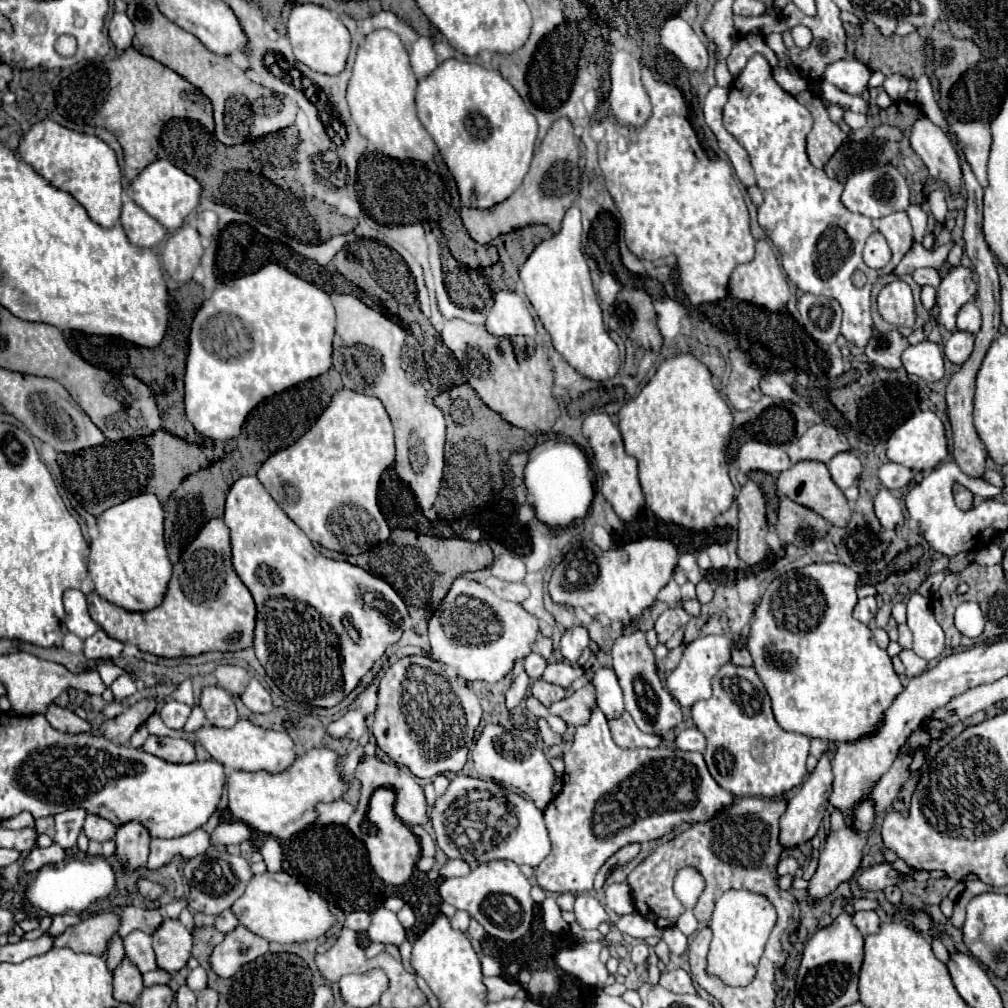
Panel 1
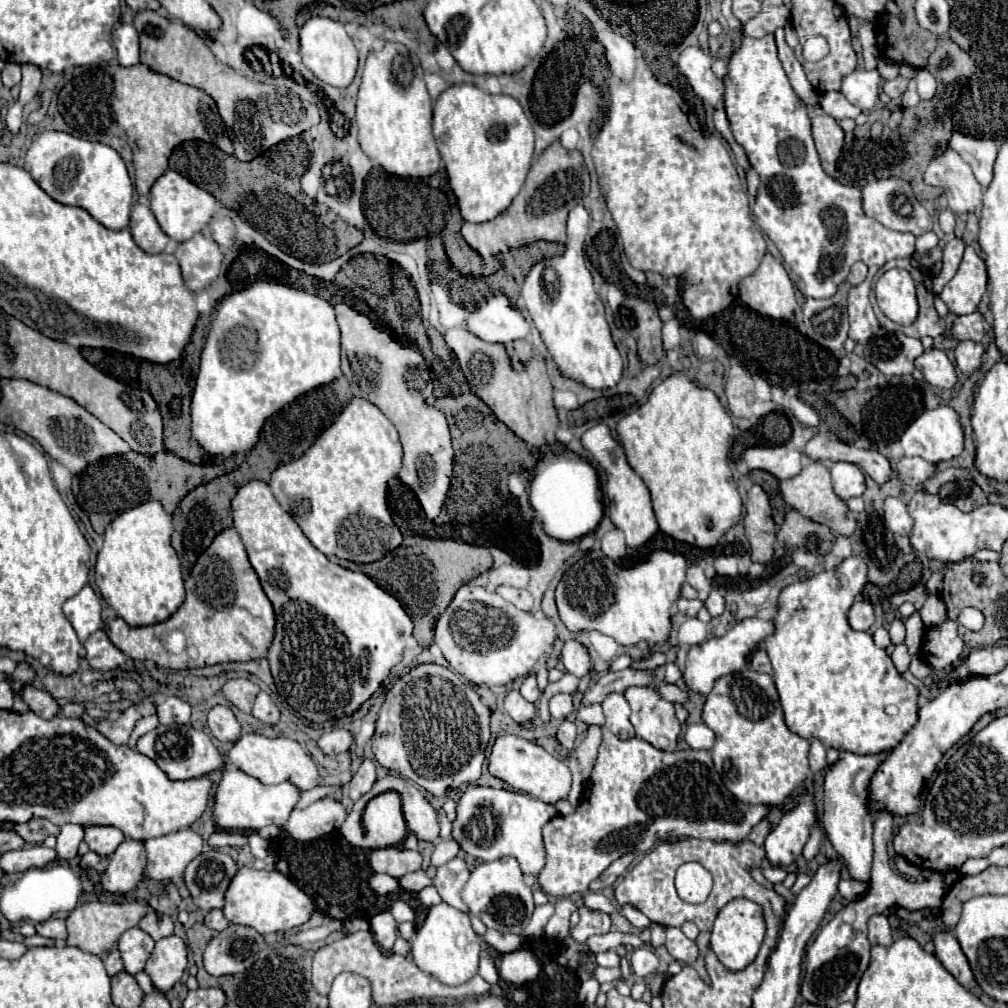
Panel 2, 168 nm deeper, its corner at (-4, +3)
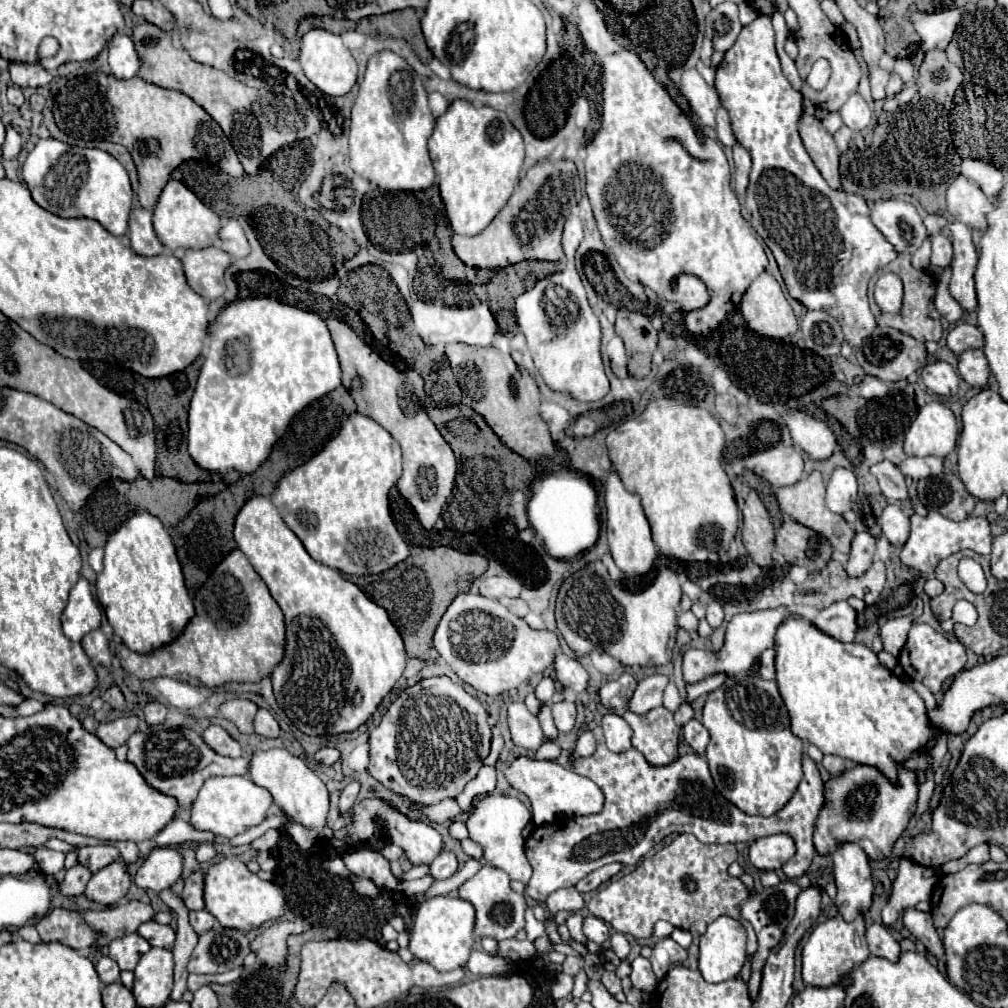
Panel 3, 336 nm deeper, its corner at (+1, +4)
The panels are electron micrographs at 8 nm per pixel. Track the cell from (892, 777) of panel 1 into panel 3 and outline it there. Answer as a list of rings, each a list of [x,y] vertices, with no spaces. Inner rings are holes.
[[[841,916],[817,924],[803,946],[803,980],[813,986],[833,986],[839,982],[841,974],[853,970],[867,960],[869,948],[865,942],[865,918],[857,916],[853,922],[845,922]]]

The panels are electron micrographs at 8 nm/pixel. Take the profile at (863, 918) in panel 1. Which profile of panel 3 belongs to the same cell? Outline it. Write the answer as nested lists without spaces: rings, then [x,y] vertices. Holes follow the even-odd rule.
[[[871,924],[867,928],[867,944],[871,956],[887,958],[889,962],[897,962],[901,948],[899,942],[891,936],[891,932],[883,924]]]

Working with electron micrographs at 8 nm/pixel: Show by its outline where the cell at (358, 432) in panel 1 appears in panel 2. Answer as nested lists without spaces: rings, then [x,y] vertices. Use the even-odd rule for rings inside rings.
[[[354,397],[300,459],[272,473],[270,489],[324,555],[372,563],[402,543],[402,533],[386,507],[386,487],[400,465],[402,445],[394,423],[374,403]]]

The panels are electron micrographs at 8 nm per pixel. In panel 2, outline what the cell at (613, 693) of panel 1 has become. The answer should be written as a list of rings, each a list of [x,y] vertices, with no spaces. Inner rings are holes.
[[[616,691],[608,693],[606,699],[602,701],[602,709],[606,715],[606,727],[614,735],[618,735],[620,739],[634,737],[634,729],[630,723],[630,707],[622,693],[616,693]]]

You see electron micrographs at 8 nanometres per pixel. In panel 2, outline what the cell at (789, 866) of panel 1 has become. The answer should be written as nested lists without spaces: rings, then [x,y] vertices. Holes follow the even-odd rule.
[[[766,867],[766,869],[762,869],[762,873],[772,883],[782,883],[786,877],[786,871],[782,867]]]

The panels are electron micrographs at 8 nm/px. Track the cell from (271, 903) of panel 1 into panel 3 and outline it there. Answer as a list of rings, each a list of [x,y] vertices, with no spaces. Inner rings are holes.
[[[237,856],[221,858],[215,864],[211,864],[205,870],[203,880],[205,880],[205,886],[203,886],[205,910],[211,912],[225,928],[249,932],[253,928],[259,928],[267,920],[275,920],[283,916],[287,910],[287,902],[285,902],[285,896],[281,894],[281,888],[249,872],[249,868]]]

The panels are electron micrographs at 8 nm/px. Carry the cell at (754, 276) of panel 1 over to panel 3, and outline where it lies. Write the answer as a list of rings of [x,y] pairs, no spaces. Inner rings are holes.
[[[763,272],[743,294],[741,316],[751,330],[775,340],[785,340],[799,328],[793,308],[769,272]]]

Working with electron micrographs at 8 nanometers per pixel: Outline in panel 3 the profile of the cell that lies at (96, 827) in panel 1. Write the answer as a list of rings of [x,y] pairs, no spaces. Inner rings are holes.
[[[83,846],[79,848],[79,864],[87,866],[93,874],[103,866],[119,860],[119,850],[115,846]]]

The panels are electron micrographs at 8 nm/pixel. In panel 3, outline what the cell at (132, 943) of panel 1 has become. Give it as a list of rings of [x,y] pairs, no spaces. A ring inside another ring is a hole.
[[[129,934],[109,944],[109,956],[119,964],[121,970],[135,970],[139,958],[147,950],[151,950],[151,946],[139,934]]]

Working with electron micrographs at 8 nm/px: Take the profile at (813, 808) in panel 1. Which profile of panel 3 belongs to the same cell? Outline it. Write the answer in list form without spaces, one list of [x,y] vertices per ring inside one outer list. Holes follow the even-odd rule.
[[[787,834],[765,836],[749,846],[749,862],[757,870],[781,870],[783,862],[787,862],[793,854],[795,842]]]

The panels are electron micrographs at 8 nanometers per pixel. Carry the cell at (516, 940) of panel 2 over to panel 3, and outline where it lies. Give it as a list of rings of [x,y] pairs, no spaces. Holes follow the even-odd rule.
[[[503,940],[499,942],[499,954],[505,956],[507,960],[529,960],[535,954],[535,946],[529,940]]]

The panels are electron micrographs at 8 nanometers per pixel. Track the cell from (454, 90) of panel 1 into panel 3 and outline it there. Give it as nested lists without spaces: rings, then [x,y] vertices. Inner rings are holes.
[[[455,100],[447,108],[447,112],[437,118],[435,130],[429,138],[429,156],[435,168],[435,184],[441,190],[441,200],[449,218],[449,224],[455,234],[475,236],[483,232],[489,222],[499,214],[499,210],[507,204],[515,184],[519,182],[519,172],[523,166],[523,138],[509,122],[505,112],[493,110],[489,106],[473,106],[465,100]]]

